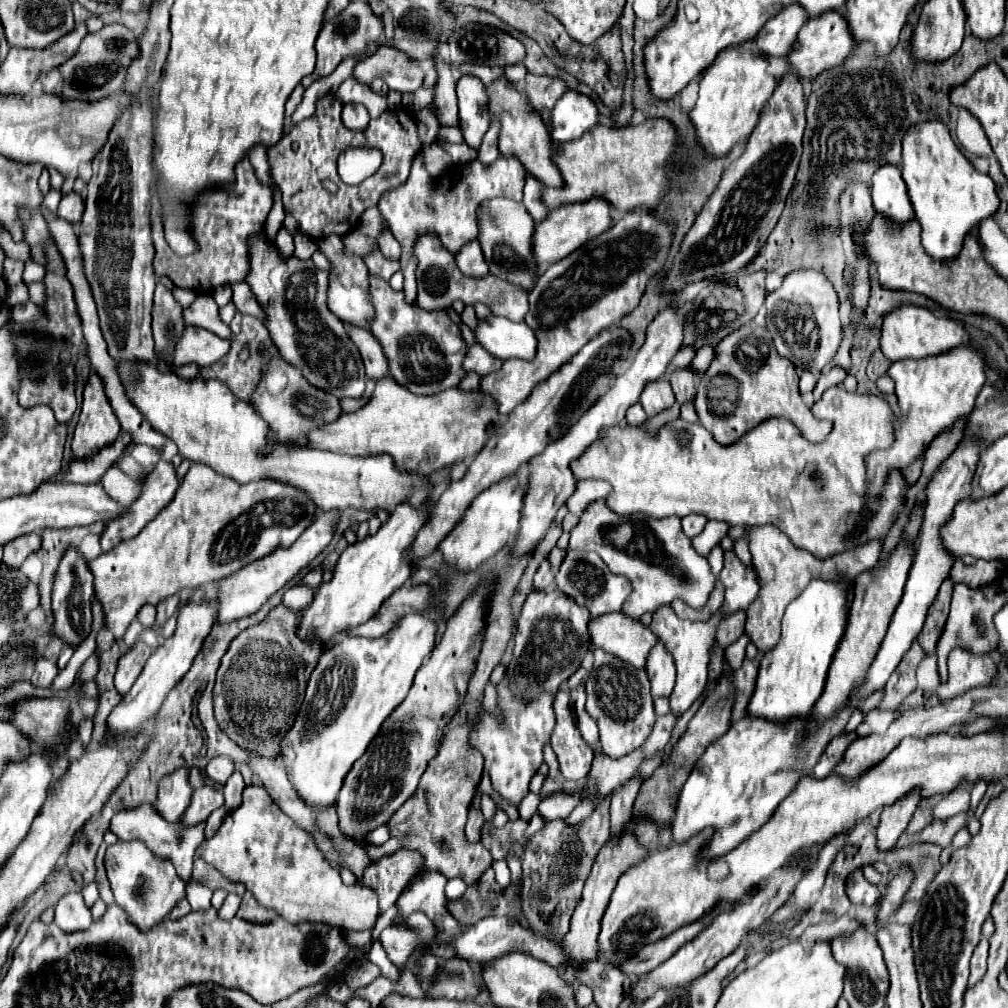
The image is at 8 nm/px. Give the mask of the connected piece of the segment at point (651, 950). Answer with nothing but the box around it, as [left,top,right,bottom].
[621,906,719,974]

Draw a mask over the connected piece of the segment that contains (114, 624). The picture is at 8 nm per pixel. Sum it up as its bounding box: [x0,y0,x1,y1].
[89,464,315,638]

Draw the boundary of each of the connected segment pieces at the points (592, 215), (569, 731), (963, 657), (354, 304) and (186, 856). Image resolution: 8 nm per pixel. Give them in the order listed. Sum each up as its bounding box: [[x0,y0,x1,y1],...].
[[533,198,613,270],[551,684,593,780],[937,648,995,700],[319,234,375,328],[111,804,205,880]]

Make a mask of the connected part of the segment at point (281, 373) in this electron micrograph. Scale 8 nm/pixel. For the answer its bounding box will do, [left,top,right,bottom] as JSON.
[251,356,343,446]

